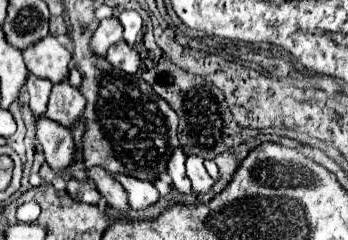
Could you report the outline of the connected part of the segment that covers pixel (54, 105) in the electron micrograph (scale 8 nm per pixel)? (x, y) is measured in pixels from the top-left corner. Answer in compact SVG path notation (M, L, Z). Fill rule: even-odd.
M68 82L52 88L46 118L70 128L84 112L84 96Z

